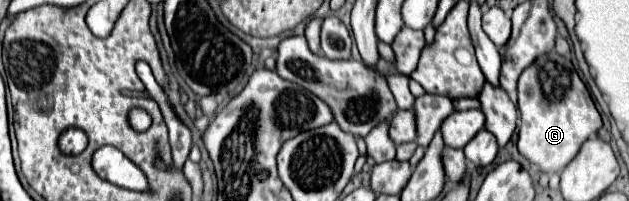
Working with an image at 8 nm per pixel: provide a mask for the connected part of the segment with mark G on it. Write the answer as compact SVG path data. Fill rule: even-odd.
M555 51L541 55L541 59L535 59L535 63L523 71L517 91L521 111L517 147L523 157L539 167L539 171L561 171L579 153L581 145L591 135L597 135L603 125L601 115L573 63Z

